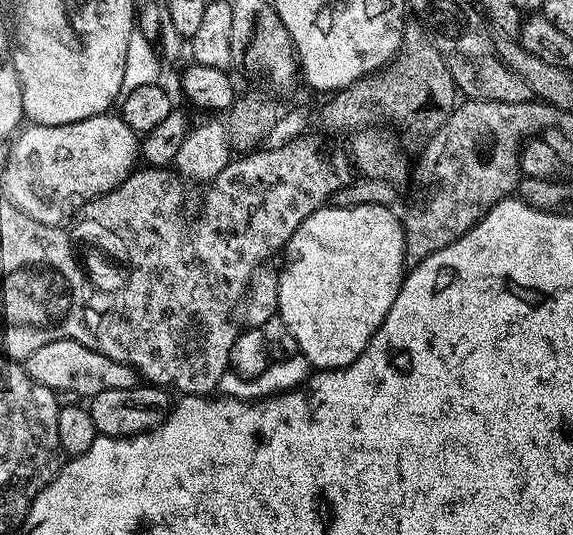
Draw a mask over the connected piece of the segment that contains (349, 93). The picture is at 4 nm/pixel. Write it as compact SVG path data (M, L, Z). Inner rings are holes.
M419 22L405 23L404 33L400 39L400 48L392 55L392 59L376 72L358 78L350 86L340 89L331 97L332 100L322 112L322 120L326 127L333 128L336 132L351 133L369 126L392 126L397 124L400 128L413 128L416 132L431 134L437 132L450 118L458 103L456 83L434 42L428 37L428 31Z

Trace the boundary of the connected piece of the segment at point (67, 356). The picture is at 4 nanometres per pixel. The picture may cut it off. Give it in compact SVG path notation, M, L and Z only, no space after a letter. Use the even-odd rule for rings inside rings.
M73 340L46 342L46 346L34 350L34 354L30 354L22 363L26 374L30 374L34 382L57 394L69 392L72 398L91 398L102 394L102 390L130 390L138 384L135 368L114 362L114 358L106 358L106 354L98 354L90 350L90 346L82 346L82 342Z

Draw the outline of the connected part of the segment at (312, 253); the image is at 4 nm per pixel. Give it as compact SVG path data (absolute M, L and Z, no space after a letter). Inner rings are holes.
M367 204L366 206L354 206L353 208L334 208L325 206L319 208L314 214L310 214L310 218L306 218L306 222L302 222L302 226L298 226L298 230L294 230L294 234L288 239L287 244L282 249L282 257L284 256L284 269L279 269L278 275L278 306L276 307L278 315L282 318L282 322L289 328L290 333L294 334L295 341L300 347L299 355L308 359L313 369L331 370L334 368L345 368L354 363L366 350L366 346L370 342L370 338L374 338L374 334L378 330L378 326L382 326L382 322L386 318L386 314L390 314L390 306L394 306L394 298L398 298L398 290L401 282L404 281L406 275L406 265L404 263L404 226L401 217L392 213L393 209L389 206L378 206L377 204Z

